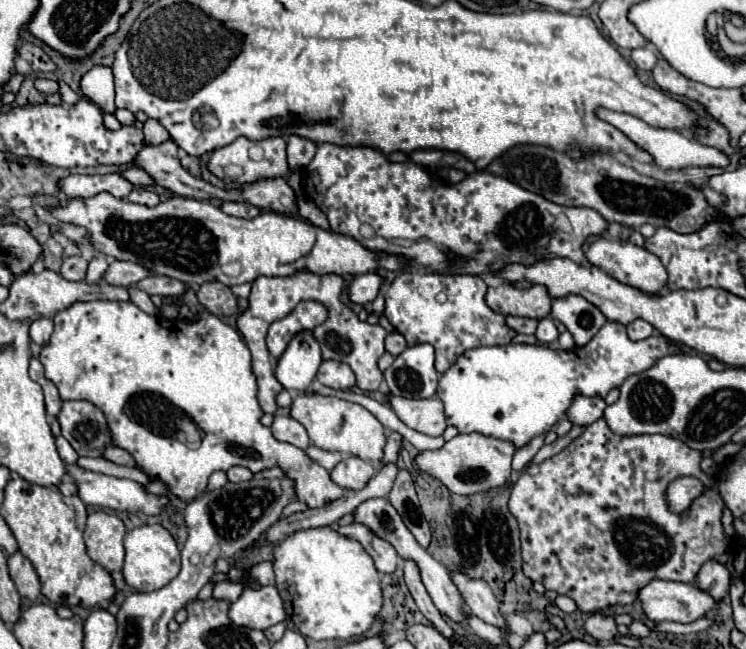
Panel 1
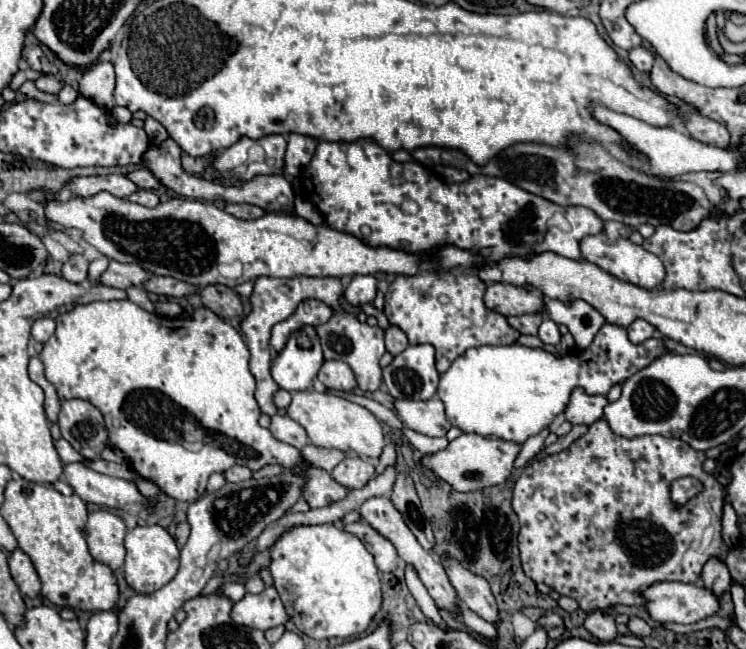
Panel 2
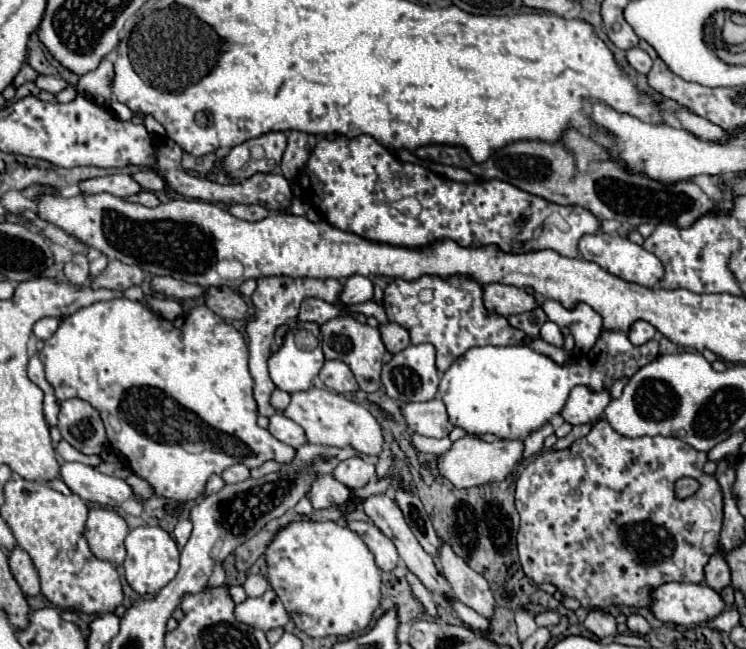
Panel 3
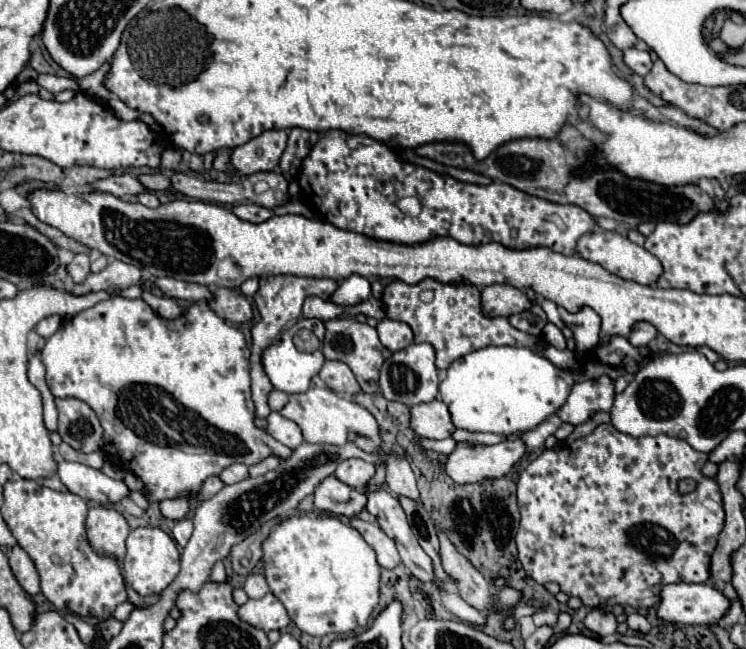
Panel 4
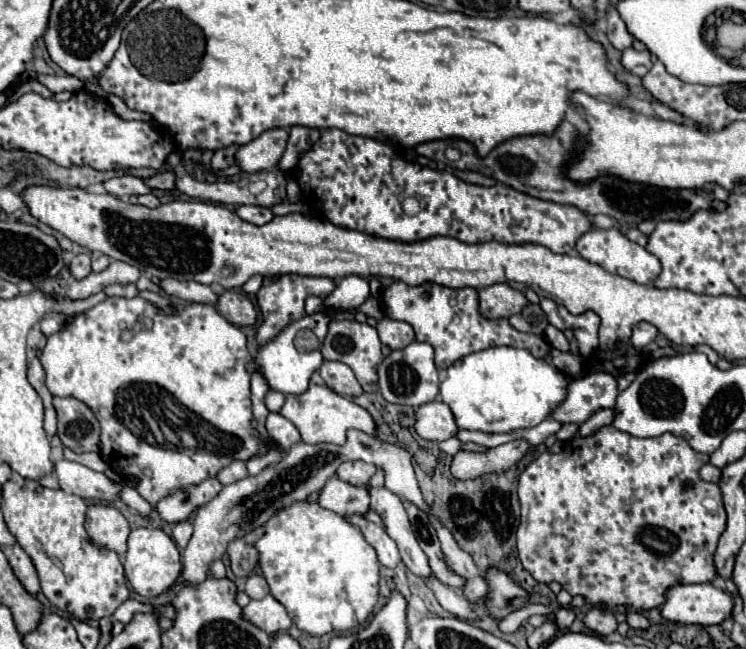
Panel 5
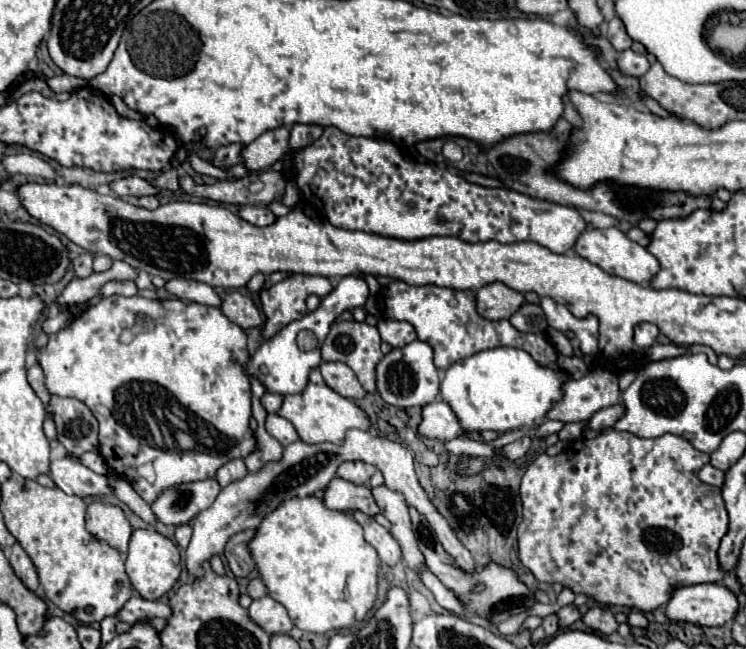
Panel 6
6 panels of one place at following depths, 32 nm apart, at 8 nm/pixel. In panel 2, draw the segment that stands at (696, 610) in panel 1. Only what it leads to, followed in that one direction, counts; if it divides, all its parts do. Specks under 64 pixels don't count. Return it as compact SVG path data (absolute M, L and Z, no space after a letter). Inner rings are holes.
M656 582L644 590L644 600L656 622L692 624L720 610L718 598L700 584Z

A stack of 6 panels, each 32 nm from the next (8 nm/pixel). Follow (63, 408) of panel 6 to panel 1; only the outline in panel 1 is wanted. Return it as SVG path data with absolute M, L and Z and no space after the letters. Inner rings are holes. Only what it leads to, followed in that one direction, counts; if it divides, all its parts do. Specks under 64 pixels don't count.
M86 400L64 402L58 414L62 436L80 456L100 458L106 446L112 444L112 434L102 410Z

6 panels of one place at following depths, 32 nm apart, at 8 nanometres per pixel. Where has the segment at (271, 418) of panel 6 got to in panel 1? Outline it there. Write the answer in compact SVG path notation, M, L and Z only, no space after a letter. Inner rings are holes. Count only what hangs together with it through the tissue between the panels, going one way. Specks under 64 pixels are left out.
M274 416L274 422L270 428L272 428L272 434L276 440L290 442L302 450L310 446L310 438L308 438L304 426L298 420L294 420L292 416Z

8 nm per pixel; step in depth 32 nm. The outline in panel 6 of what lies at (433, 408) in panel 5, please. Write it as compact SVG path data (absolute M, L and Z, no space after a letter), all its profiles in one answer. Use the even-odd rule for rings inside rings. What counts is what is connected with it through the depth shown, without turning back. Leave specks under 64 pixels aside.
M430 402L422 406L422 420L418 424L418 434L424 438L452 440L458 438L464 430L458 424L452 408L444 402Z

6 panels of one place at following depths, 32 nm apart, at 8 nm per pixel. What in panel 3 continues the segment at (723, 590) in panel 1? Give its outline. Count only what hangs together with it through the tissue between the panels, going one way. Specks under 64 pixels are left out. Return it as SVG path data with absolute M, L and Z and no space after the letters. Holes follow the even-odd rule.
M718 552L710 558L710 562L704 568L704 584L710 586L716 592L722 592L730 584L730 568L724 560L724 556Z

